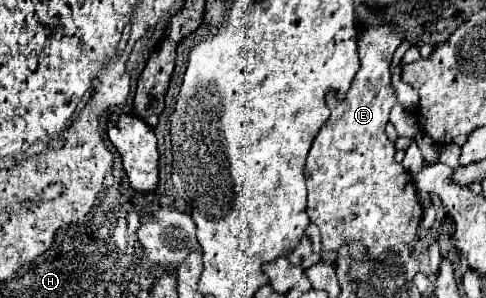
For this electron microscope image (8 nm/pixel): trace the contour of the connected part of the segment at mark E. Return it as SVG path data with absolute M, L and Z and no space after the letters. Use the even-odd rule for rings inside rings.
M389 25L363 31L359 37L361 69L357 71L355 81L345 95L345 101L337 101L333 95L327 97L331 115L319 129L305 165L309 199L307 215L311 223L319 227L325 251L337 253L349 243L361 243L367 247L367 255L375 259L397 245L411 245L419 239L423 207L411 175L405 173L403 165L395 163L395 145L385 135L389 111L395 105L389 65L401 41L403 35ZM339 167L367 169L351 175L343 173L339 177ZM347 177L353 179L347 181Z

